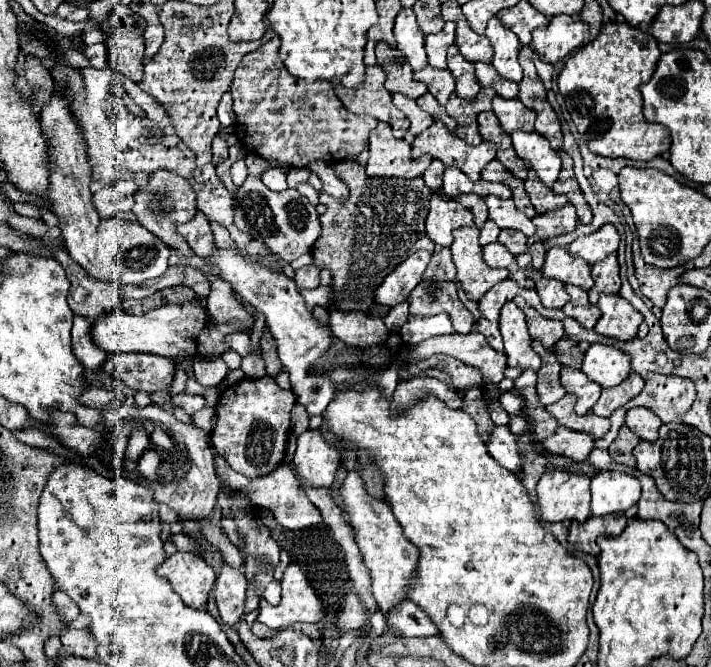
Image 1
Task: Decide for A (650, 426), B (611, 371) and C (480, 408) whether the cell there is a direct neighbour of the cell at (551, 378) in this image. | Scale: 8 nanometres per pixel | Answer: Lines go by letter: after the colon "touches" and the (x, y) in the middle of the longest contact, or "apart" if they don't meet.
A: apart
B: apart
C: apart

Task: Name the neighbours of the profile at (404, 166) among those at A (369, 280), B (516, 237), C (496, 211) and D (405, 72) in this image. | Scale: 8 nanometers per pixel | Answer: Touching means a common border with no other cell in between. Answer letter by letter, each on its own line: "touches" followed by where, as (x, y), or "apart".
A: touches (389, 177)
B: apart
C: apart
D: apart

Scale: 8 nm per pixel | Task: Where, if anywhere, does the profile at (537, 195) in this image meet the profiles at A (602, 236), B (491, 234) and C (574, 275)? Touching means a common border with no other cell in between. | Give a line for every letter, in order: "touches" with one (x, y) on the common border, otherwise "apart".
A: apart
B: apart
C: apart

